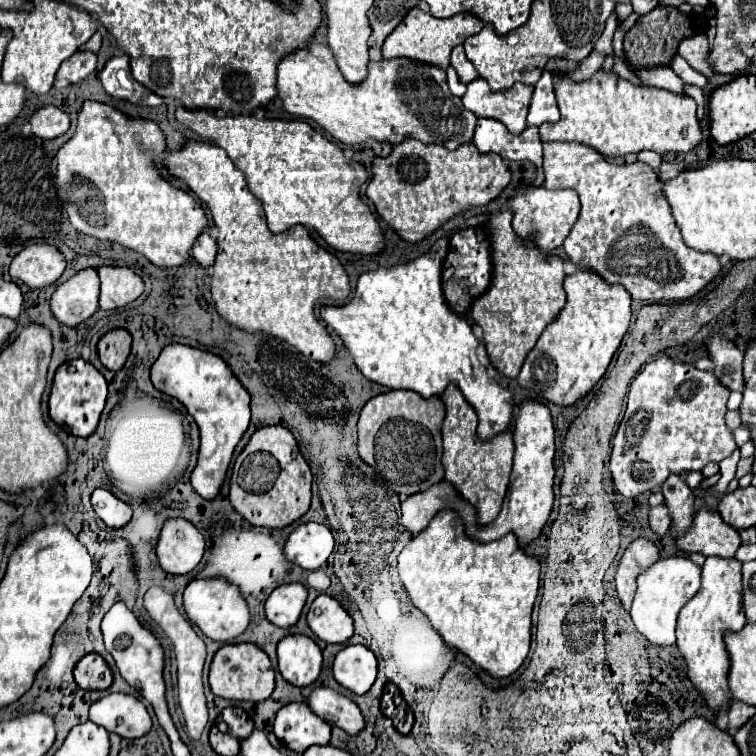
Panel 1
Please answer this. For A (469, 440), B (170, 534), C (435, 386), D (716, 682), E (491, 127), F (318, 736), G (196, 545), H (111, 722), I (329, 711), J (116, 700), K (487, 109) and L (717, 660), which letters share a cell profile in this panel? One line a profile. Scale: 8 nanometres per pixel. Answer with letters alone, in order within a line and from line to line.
A
B G
C
D L
E
F
H J
I
K

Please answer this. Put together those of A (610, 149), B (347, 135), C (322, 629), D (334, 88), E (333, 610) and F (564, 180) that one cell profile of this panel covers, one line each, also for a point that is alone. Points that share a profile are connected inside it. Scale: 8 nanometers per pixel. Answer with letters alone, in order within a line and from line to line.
A
B D
C E
F

